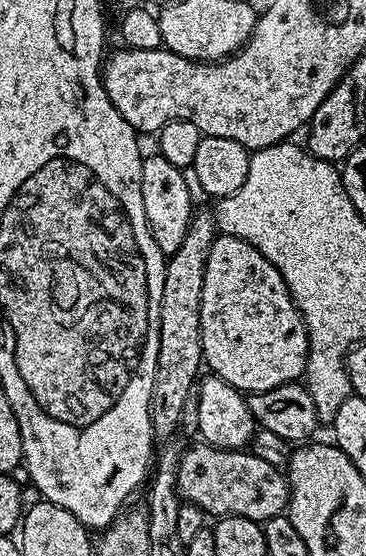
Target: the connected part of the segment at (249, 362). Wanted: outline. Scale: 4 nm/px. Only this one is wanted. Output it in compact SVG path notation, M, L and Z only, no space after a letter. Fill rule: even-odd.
M219 234L208 253L202 290L202 357L213 374L243 393L254 394L297 382L307 365L307 327L286 282L260 252L234 235Z

